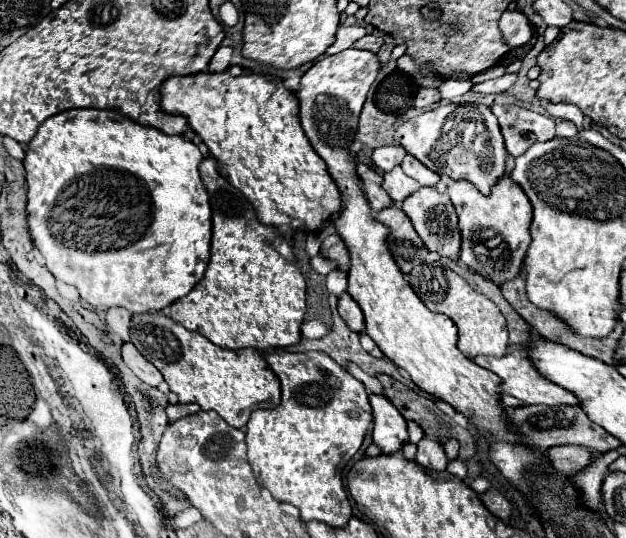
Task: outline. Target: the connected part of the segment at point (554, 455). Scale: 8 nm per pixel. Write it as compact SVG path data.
M553 446L545 450L545 458L551 462L551 466L563 474L573 474L585 468L591 460L591 452L583 446Z

